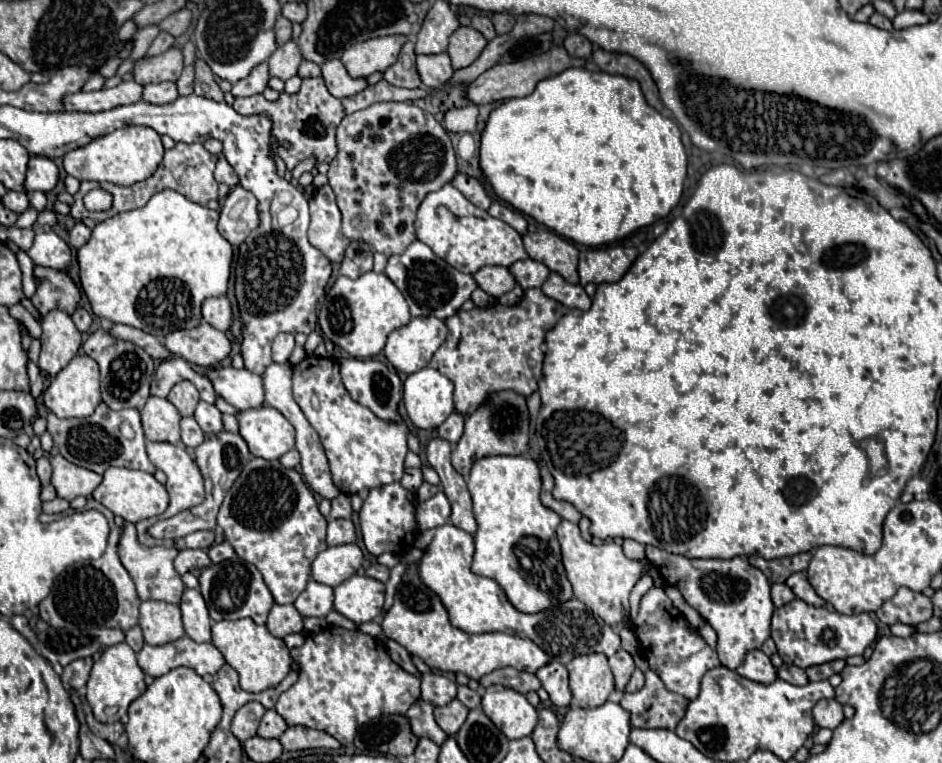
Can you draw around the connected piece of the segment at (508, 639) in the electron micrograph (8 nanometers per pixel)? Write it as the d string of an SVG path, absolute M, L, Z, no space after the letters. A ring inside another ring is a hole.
M416 564L406 566L406 572L396 588L394 604L382 618L382 632L386 638L402 644L412 656L420 658L430 668L438 668L440 672L464 672L468 678L474 680L480 680L482 676L504 666L536 672L538 668L542 668L542 664L550 662L546 652L542 652L528 638L504 632L468 634L454 628L448 620L448 612L440 602L440 598L432 590L428 590L428 586L418 576Z

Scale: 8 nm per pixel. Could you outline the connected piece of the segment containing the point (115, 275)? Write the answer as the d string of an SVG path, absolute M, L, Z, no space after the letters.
M166 190L150 198L142 208L120 212L92 228L90 240L78 250L80 284L92 310L100 318L120 322L154 334L166 336L174 328L194 328L200 324L200 304L210 296L224 296L228 290L232 246L218 234L218 212L186 200L186 196Z

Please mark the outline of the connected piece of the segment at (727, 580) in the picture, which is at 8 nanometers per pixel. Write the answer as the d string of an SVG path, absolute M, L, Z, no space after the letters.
M646 546L646 560L650 564L654 564L656 570L660 572L660 576L668 584L676 586L680 590L680 594L684 596L684 600L692 608L696 608L700 612L700 616L706 618L708 624L716 630L716 634L718 634L716 652L718 652L722 666L726 666L730 670L738 668L738 664L742 664L746 652L760 648L764 644L764 640L770 638L770 618L772 618L772 612L774 612L774 604L770 600L770 582L766 580L766 576L760 570L752 568L746 558L736 556L736 558L730 558L730 560L714 560L714 558L700 560L700 558L686 558L686 556L670 554L670 552L660 550L656 546Z

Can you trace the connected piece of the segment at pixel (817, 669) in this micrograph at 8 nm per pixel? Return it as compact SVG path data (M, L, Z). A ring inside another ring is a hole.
M832 660L832 662L820 664L820 666L810 666L810 668L806 668L806 674L808 674L808 680L812 680L812 682L816 682L816 680L826 680L826 678L830 678L832 674L838 674L844 666L846 666L844 660Z

